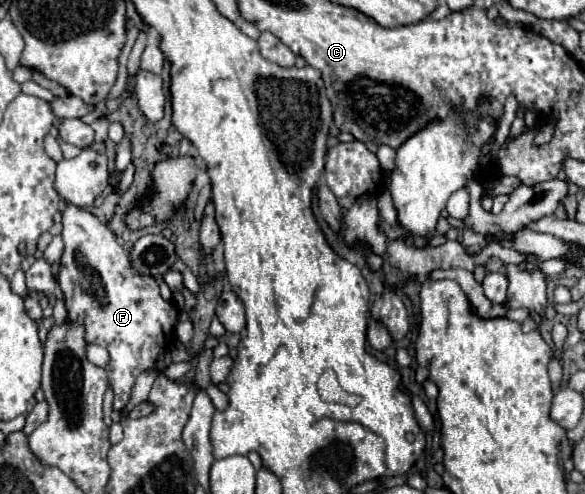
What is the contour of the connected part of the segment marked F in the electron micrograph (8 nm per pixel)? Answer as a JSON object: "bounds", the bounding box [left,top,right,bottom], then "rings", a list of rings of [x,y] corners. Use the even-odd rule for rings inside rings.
{"bounds":[58,205,178,411],"rings":[[[66,205],[62,215],[64,253],[58,285],[66,301],[68,321],[84,327],[84,339],[88,343],[108,349],[110,361],[106,373],[114,391],[112,409],[122,411],[136,377],[146,369],[154,369],[158,355],[166,347],[172,349],[178,307],[162,299],[156,279],[138,277],[132,271],[128,253],[106,223],[100,223],[98,217],[74,205]]]}

